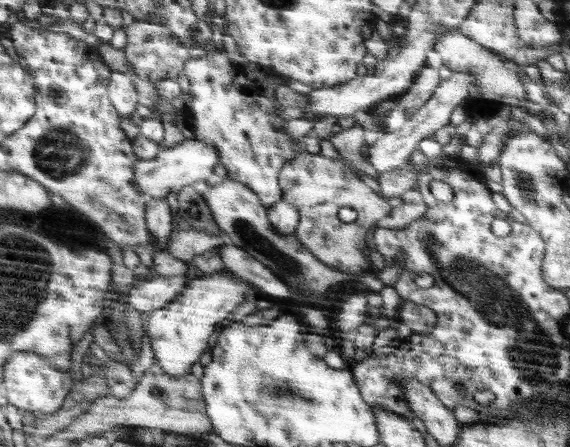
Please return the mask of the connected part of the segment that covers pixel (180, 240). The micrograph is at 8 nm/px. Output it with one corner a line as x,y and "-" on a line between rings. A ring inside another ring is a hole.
171,228
171,234
168,237
164,252
172,254
172,256
184,262
190,262
192,258
199,256
199,254
216,249
216,247
220,248
226,242
227,239
223,234
210,236
210,234
204,234
204,232
197,230
184,231
180,228
173,231
173,228

